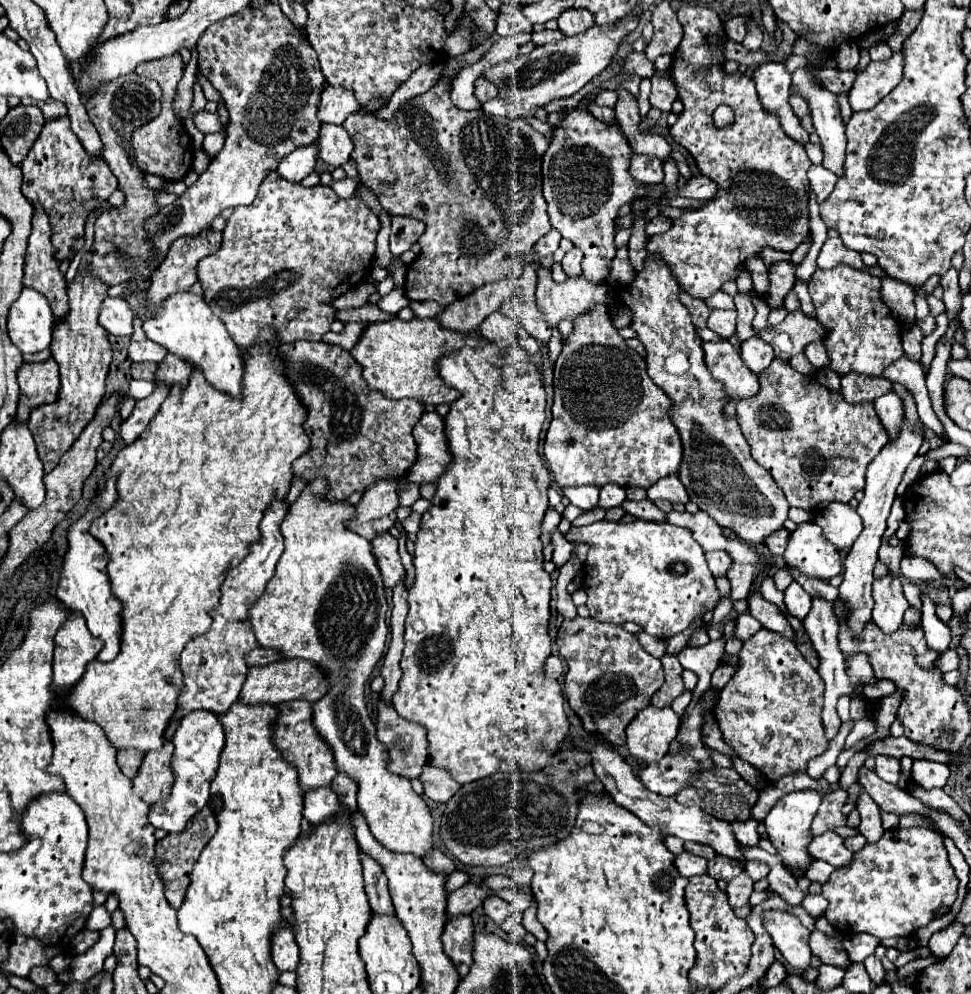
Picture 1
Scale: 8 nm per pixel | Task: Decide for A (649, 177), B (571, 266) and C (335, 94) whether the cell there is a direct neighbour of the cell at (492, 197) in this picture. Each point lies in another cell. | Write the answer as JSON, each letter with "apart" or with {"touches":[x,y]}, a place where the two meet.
{"A":"apart","B":"apart","C":{"touches":[348,116]}}

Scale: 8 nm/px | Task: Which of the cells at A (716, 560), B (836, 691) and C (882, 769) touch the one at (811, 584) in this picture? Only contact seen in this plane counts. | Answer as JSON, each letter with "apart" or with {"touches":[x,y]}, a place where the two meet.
{"A":"apart","B":{"touches":[823,599]},"C":"apart"}

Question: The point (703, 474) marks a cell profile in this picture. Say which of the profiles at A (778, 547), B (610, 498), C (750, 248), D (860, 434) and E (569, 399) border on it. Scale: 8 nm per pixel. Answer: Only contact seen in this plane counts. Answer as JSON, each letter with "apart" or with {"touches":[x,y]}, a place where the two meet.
{"A":{"touches":[772,533]},"B":"apart","C":{"touches":[667,268]},"D":{"touches":[760,464]},"E":{"touches":[669,411]}}

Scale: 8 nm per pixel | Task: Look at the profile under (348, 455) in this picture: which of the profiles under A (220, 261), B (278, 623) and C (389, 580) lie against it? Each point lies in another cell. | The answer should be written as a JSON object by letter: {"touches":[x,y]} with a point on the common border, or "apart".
{"A":{"touches":[298,340]},"B":{"touches":[326,489]},"C":"apart"}

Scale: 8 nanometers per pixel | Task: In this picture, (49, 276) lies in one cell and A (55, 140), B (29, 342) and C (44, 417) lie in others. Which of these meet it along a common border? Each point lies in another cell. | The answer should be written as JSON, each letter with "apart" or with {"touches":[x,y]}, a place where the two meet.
{"A":{"touches":[50,231]},"B":{"touches":[46,301]},"C":{"touches":[68,306]}}

